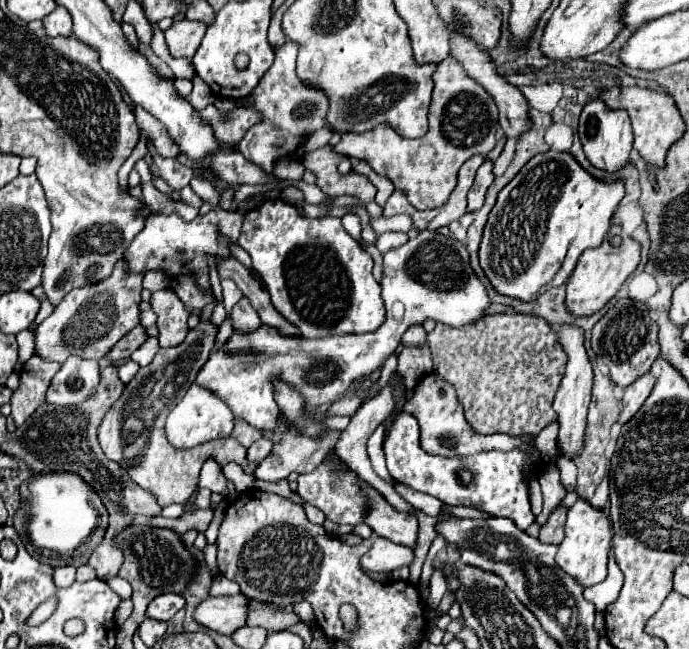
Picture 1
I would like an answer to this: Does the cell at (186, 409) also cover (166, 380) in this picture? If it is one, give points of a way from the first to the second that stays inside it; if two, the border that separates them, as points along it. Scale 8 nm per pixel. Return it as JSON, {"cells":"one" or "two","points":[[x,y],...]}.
{"cells":"two","points":[[195,383],[189,386],[183,399],[168,415],[165,428],[169,442],[172,442],[173,446],[177,448],[187,449],[214,439],[230,437]]}

